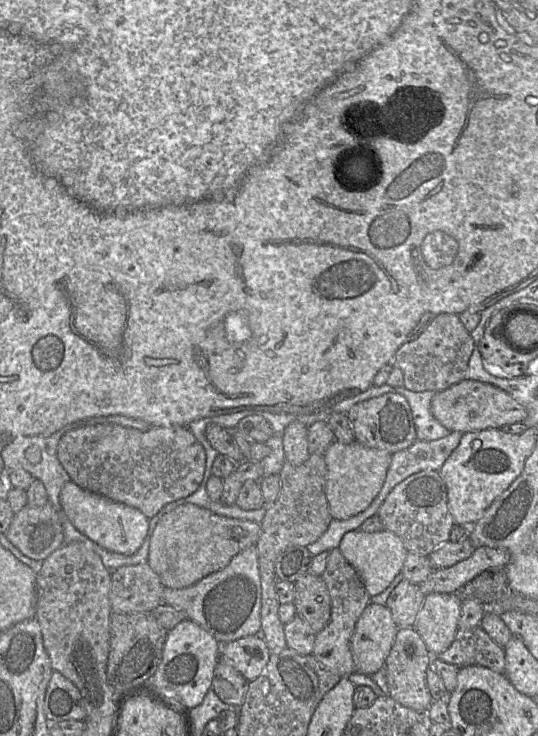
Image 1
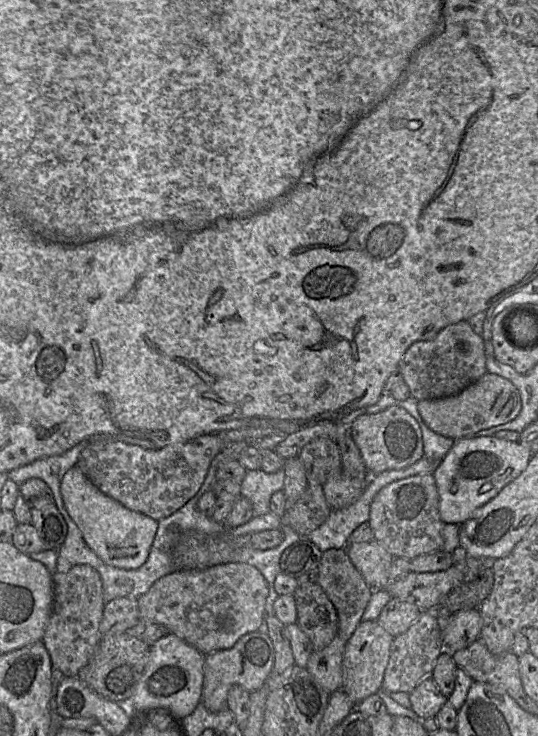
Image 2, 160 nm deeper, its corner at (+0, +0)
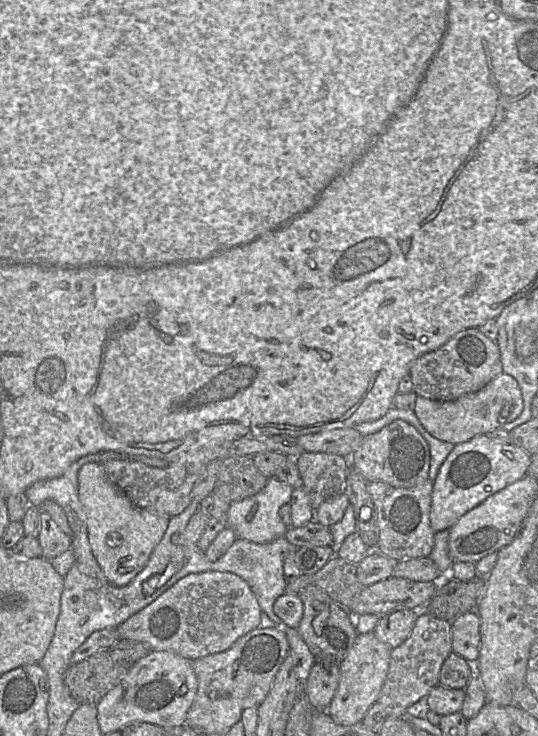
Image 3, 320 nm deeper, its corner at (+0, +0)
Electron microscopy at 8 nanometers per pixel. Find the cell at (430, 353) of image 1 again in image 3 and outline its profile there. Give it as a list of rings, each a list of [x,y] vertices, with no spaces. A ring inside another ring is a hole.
[[[467,328],[453,335],[440,348],[415,359],[409,373],[413,382],[413,391],[418,396],[436,401],[452,401],[482,389],[503,373],[503,366],[496,342],[477,328]]]

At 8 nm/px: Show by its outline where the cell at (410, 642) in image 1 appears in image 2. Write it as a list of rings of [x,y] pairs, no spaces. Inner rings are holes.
[[[433,677],[425,679],[410,692],[409,699],[411,709],[424,719],[435,717],[448,702],[448,698],[440,692]]]

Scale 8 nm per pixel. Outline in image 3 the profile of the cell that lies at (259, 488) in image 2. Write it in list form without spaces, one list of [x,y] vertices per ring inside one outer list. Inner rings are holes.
[[[276,476],[268,478],[265,487],[258,493],[240,501],[230,503],[227,511],[227,526],[234,530],[237,538],[256,543],[267,543],[285,537],[289,526],[285,525],[278,515],[280,506],[291,501],[293,487]]]

